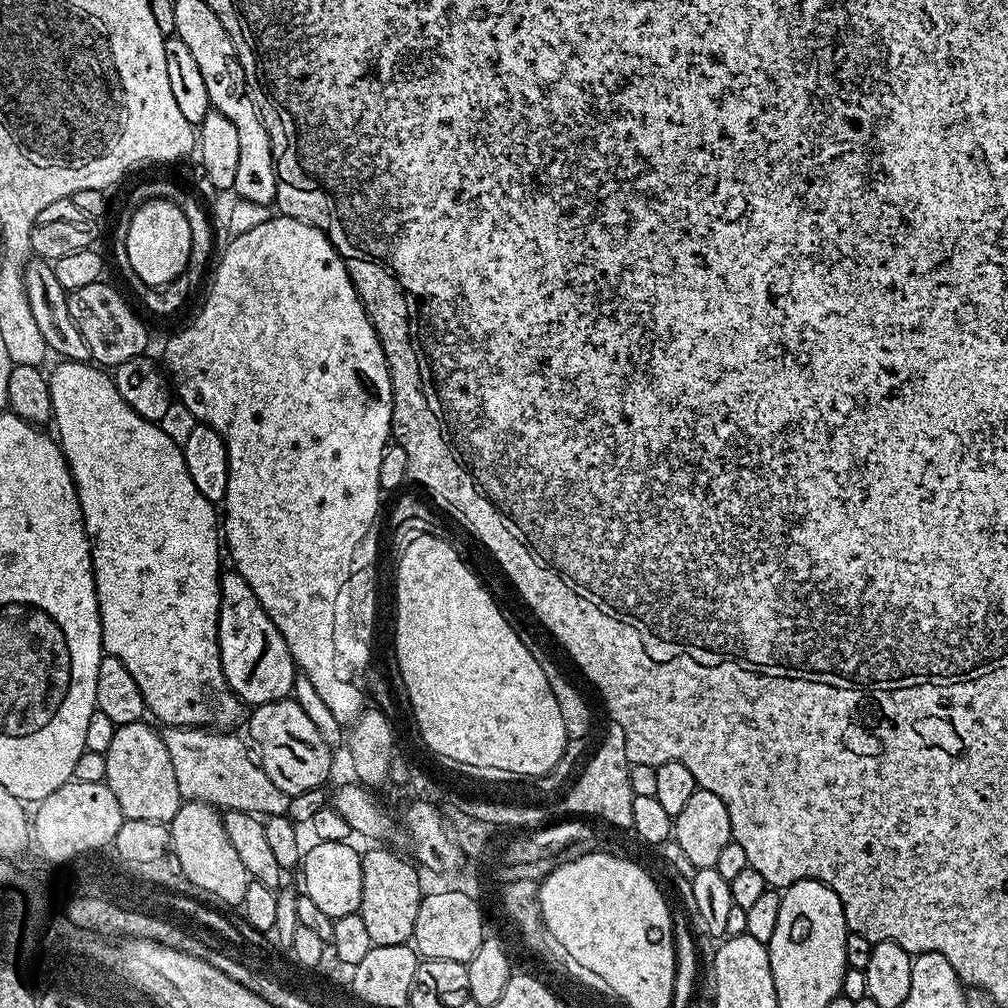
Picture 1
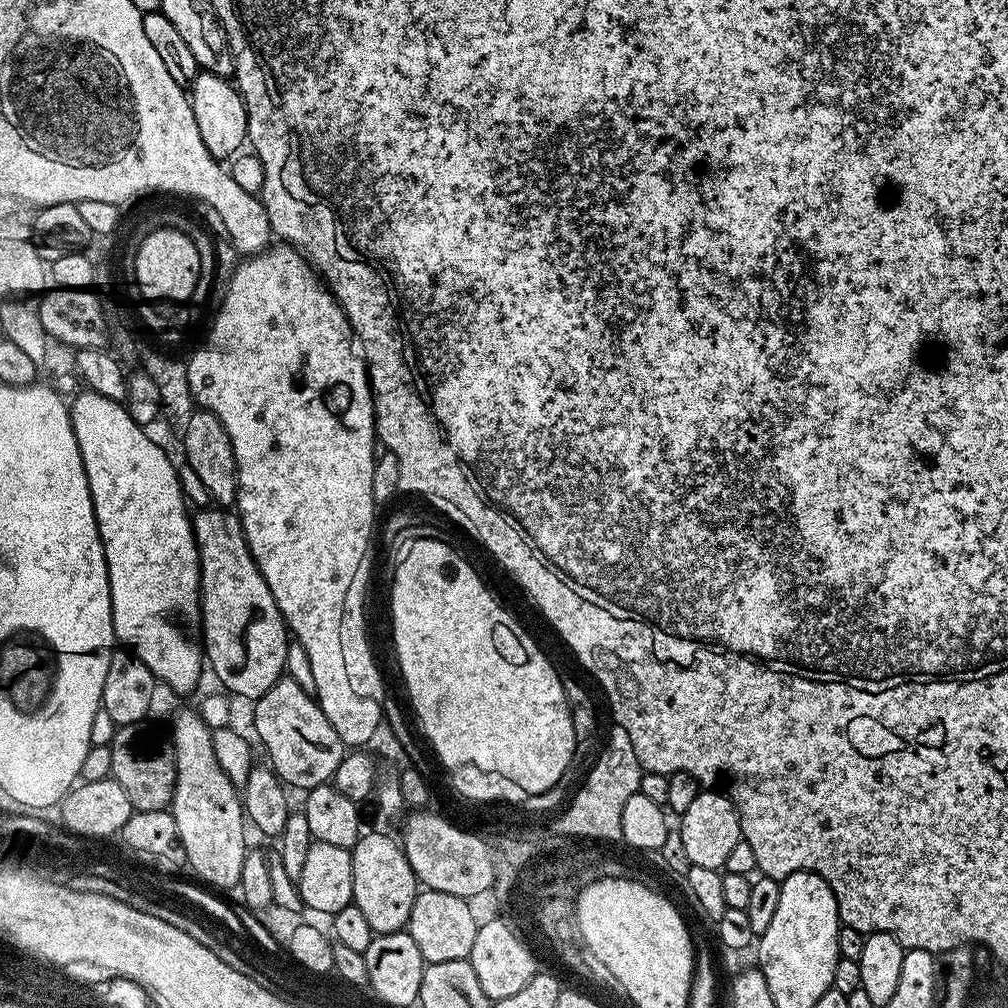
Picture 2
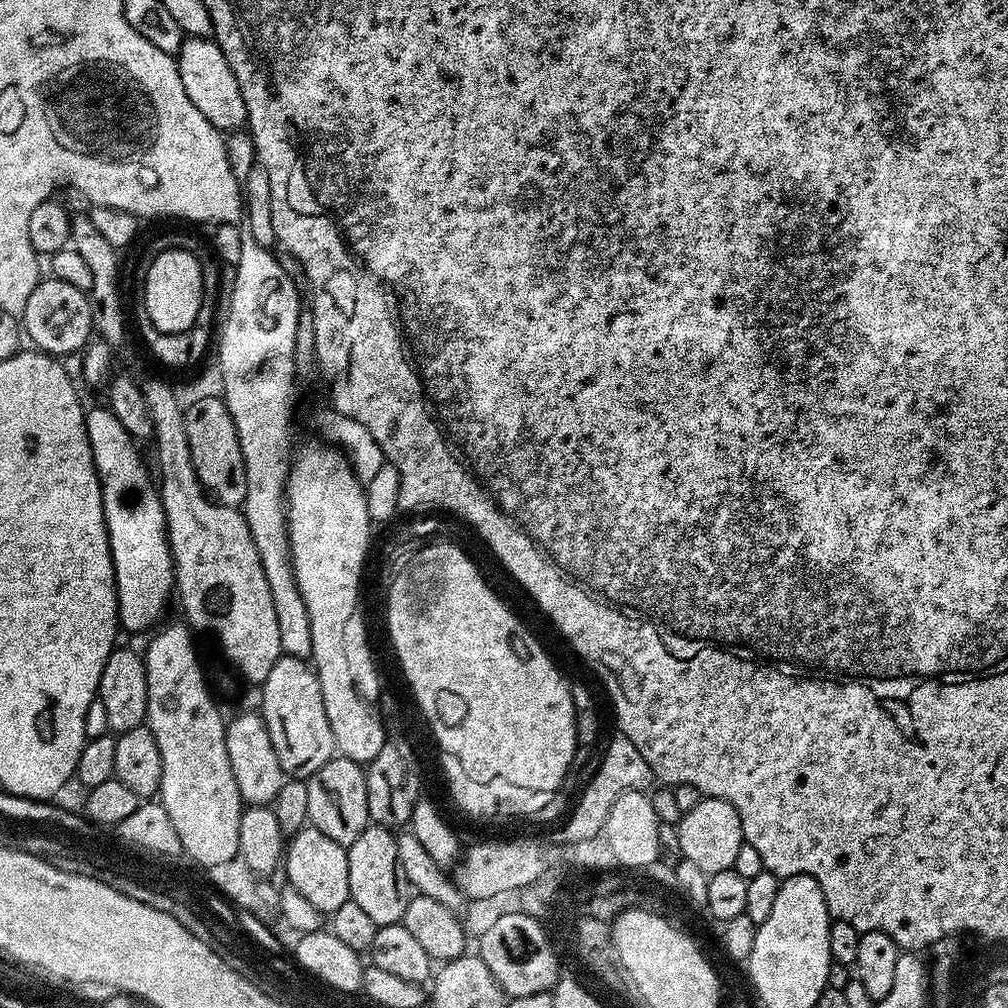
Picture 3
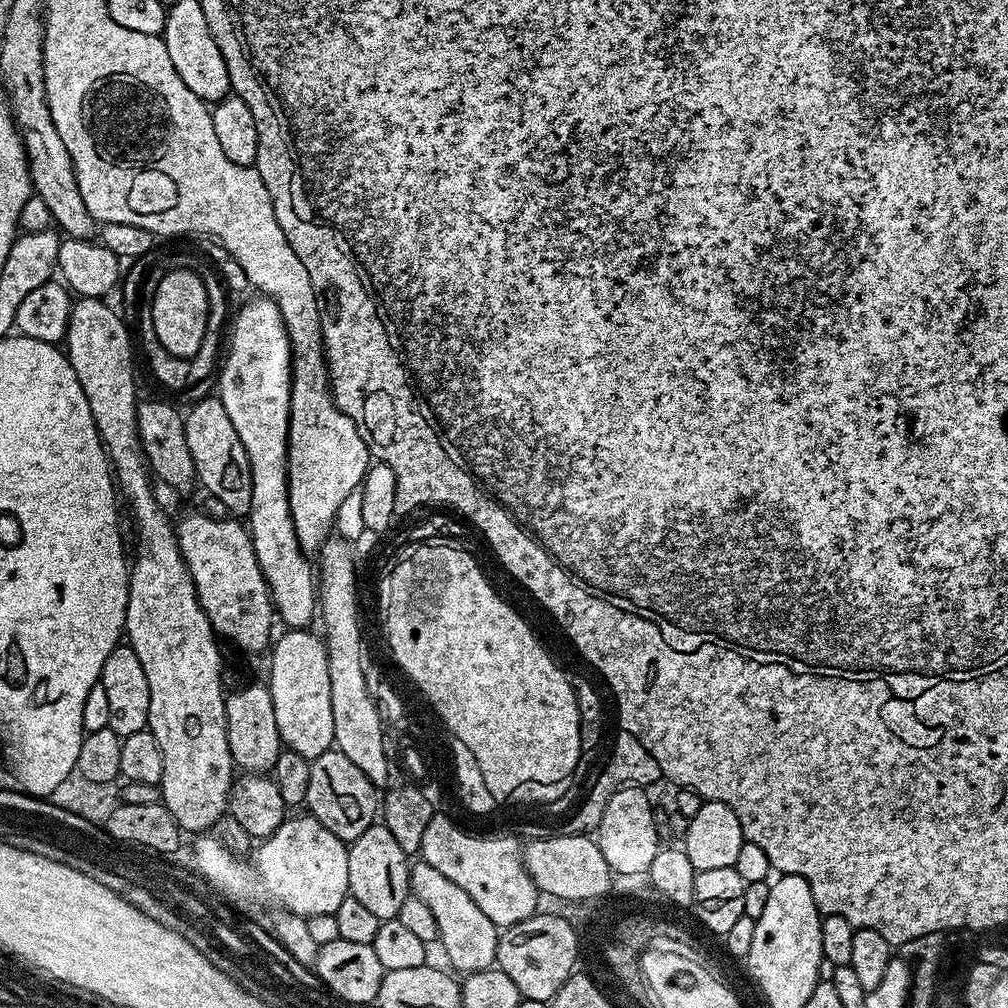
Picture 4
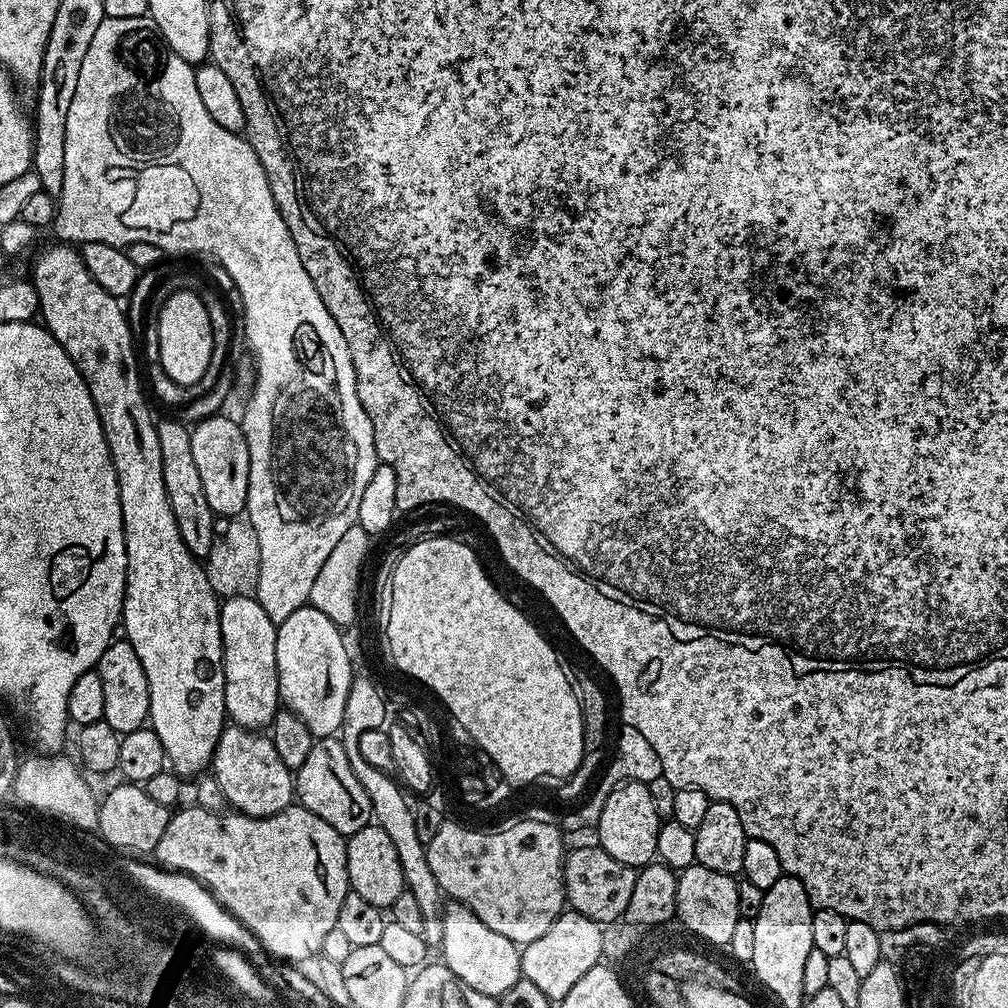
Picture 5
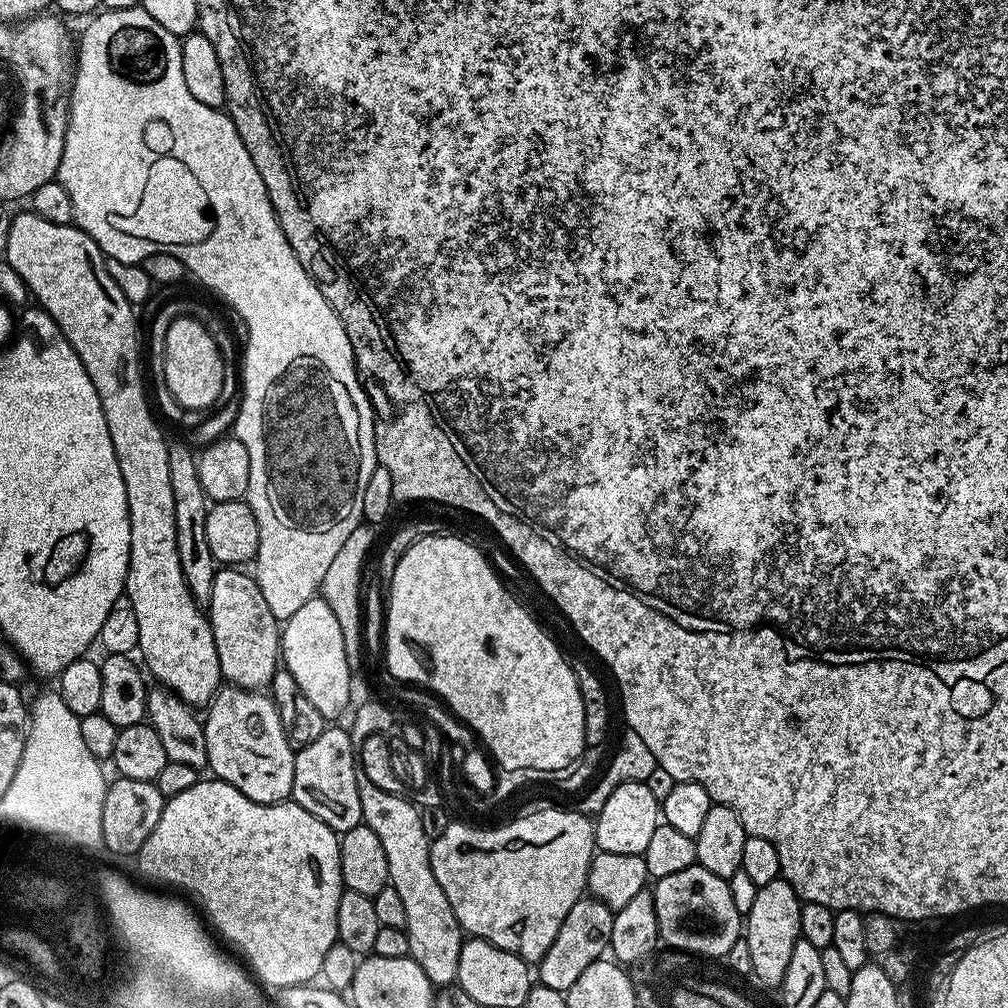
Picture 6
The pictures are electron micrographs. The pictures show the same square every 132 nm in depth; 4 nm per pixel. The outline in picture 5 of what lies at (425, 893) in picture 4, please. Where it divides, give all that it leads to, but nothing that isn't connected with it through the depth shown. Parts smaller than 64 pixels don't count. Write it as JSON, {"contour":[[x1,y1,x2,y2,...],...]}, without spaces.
{"contour":[[448,902,443,905,442,915,442,942,438,949,442,954,442,963,470,990,478,990,478,994,503,998,511,992,514,982,522,979,520,970,520,948,506,934,498,934,498,930,490,930,478,914,474,914,465,904]]}

